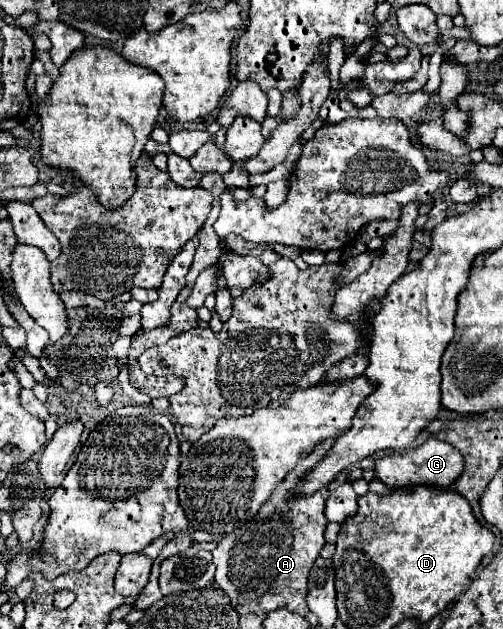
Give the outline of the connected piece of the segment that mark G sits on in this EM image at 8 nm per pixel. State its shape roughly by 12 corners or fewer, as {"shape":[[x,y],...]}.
{"shape":[[439,439],[375,461],[389,489],[449,489],[459,449]]}

